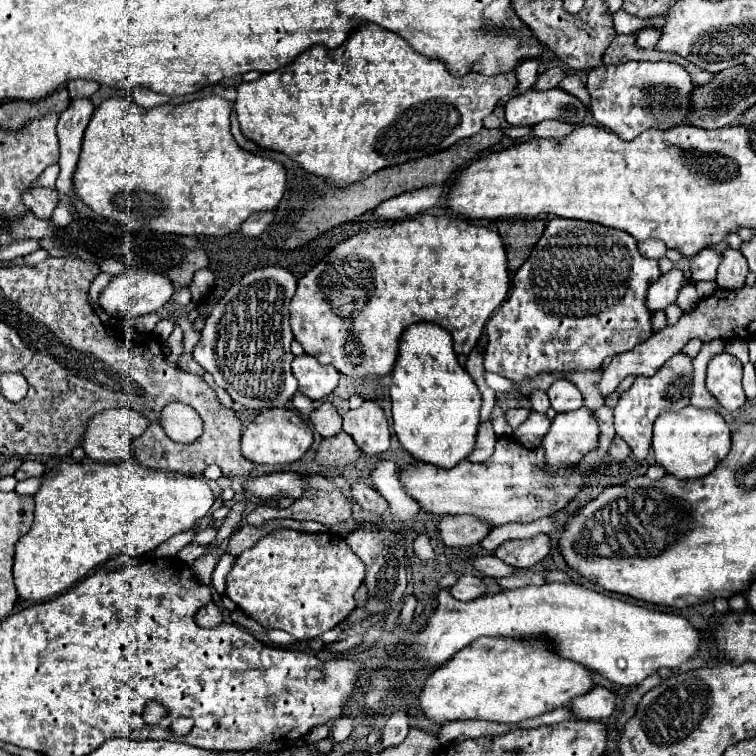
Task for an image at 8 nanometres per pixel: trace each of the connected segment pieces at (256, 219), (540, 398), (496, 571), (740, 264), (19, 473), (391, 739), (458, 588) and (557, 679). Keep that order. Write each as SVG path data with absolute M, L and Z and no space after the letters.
M268 212L268 214L252 214L252 218L248 218L248 222L244 222L242 226L242 232L246 236L260 236L266 226L272 222L274 218L274 212Z
M542 390L534 392L534 394L530 396L530 402L532 402L534 410L536 410L536 412L542 412L542 414L546 414L546 410L550 408L550 402L548 402L548 396L546 396L546 392L542 392Z
M476 556L470 560L470 564L478 570L478 572L484 572L484 576L510 576L514 572L518 572L516 568L500 562L496 556Z
M726 248L722 252L722 260L718 266L716 284L724 290L738 290L740 286L744 286L746 274L748 274L748 264L746 258L740 254L740 250Z
M24 460L22 466L16 470L14 478L16 480L26 480L26 478L34 478L34 476L42 476L44 474L44 464L36 462L36 460Z
M394 712L394 714L386 720L386 726L384 726L384 730L382 730L380 748L382 748L382 750L394 748L394 746L402 744L406 736L408 736L408 716L406 716L404 712Z
M464 574L450 588L450 594L452 594L452 598L462 600L462 602L474 600L474 598L484 594L484 580L480 576L474 576L474 574Z
M478 638L474 640L472 644L468 644L464 650L460 650L458 654L452 656L452 660L448 660L446 664L442 664L440 668L436 668L424 682L424 688L420 690L418 694L418 704L424 712L424 716L430 720L430 722L446 722L446 720L492 720L492 722L520 722L520 720L526 720L526 718L534 718L534 716L540 716L548 710L554 710L554 708L560 708L560 706L566 706L574 696L580 696L580 694L586 694L590 688L592 688L592 672L586 670L584 666L576 664L576 662L570 662L570 660L564 660L560 658L556 652L552 652L544 642L540 640L516 640L516 638Z

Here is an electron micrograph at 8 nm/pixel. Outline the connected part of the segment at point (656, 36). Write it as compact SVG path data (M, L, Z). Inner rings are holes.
M646 26L646 28L638 30L634 44L636 44L640 50L654 50L656 42L660 40L660 34L662 34L662 30L660 30L660 28L654 28L654 26Z

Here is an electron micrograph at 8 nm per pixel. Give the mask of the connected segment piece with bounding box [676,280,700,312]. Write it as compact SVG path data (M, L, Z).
M690 280L690 284L684 286L684 290L680 290L680 298L676 298L676 304L684 310L684 312L690 312L696 304L698 304L698 294L696 294L696 288L694 288L694 282Z

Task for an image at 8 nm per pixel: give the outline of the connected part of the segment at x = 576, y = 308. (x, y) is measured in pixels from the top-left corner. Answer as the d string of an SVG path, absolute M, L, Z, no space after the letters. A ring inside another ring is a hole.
M552 218L530 258L514 274L508 300L486 324L488 346L484 368L512 382L534 378L538 372L598 370L608 358L632 350L650 334L650 312L644 306L646 290L660 278L656 260L640 256L636 240L616 228L570 218Z

